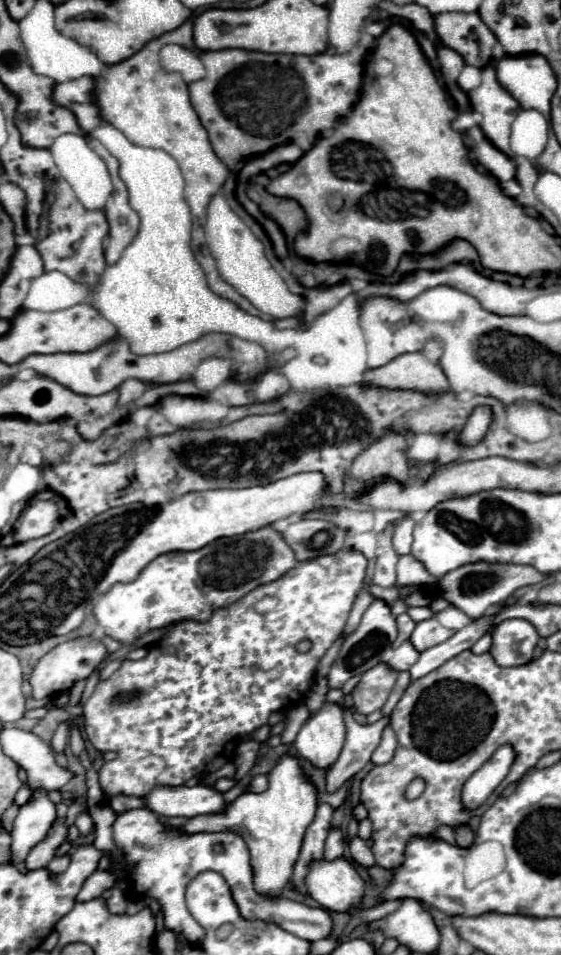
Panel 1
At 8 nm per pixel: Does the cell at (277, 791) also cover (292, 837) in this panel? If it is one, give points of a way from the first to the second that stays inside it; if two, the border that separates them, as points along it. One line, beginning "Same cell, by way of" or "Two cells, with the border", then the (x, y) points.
Same cell, by way of (281, 816)

